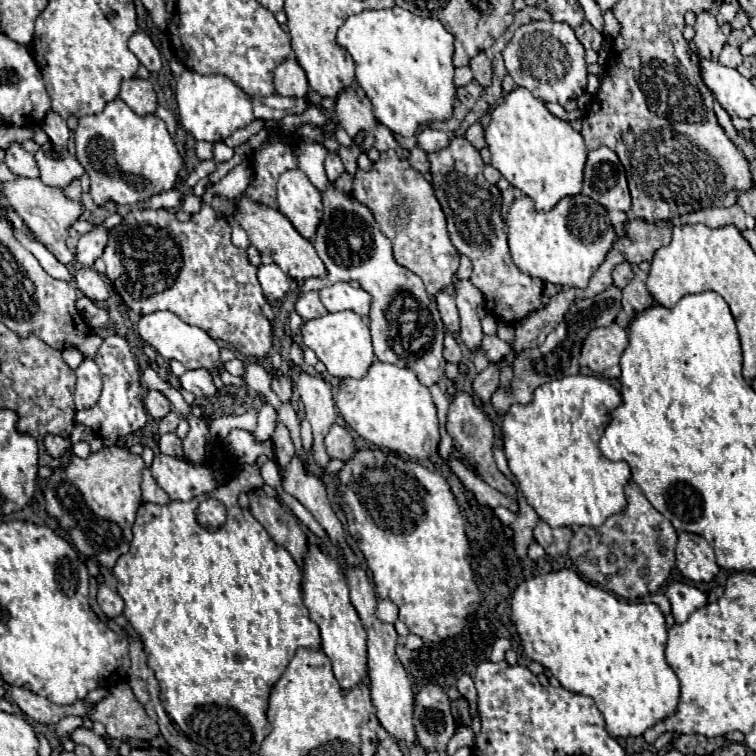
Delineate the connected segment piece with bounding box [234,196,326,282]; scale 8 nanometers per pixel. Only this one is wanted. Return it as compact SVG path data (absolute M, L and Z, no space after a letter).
M240 198L238 206L236 206L236 220L238 224L246 230L252 246L258 248L260 254L268 254L274 258L274 262L288 274L292 276L296 282L304 282L308 278L326 278L326 266L320 260L320 256L316 254L316 248L312 246L310 240L302 238L298 234L298 230L292 226L292 222L280 214L278 210L266 208L262 204L256 204L248 198Z

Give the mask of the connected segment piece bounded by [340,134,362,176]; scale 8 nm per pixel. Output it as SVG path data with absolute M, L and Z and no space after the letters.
M362 134L354 140L354 144L352 144L352 148L340 148L340 158L342 158L342 162L344 162L344 168L346 168L346 172L350 174L350 176L354 176L356 174L356 170L358 170L358 164L356 164L356 160L358 160L358 156L360 156L360 142L362 142Z

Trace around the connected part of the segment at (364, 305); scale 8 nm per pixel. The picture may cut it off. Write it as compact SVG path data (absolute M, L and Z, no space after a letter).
M336 282L332 286L322 288L320 300L328 312L352 310L362 318L368 318L370 306L372 306L372 296L362 288L350 286L348 282Z

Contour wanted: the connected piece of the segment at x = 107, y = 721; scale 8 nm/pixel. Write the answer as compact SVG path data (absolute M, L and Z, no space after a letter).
M126 682L114 686L110 694L92 708L90 720L100 720L110 740L138 738L150 742L158 736L158 724L148 718Z

